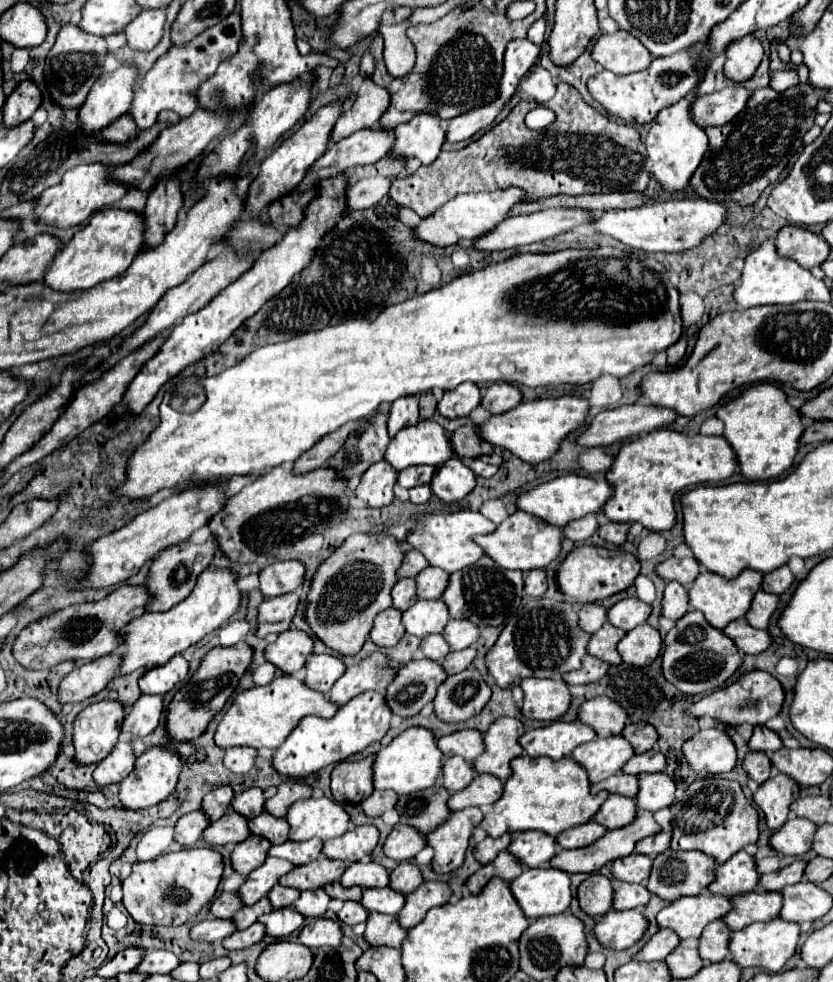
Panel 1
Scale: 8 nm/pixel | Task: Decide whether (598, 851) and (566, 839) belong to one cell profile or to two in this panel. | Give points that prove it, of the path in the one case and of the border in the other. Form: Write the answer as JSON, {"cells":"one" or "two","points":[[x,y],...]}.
{"cells":"two","points":[[559,848],[565,850],[584,848],[600,840],[601,836],[604,836],[608,830]]}

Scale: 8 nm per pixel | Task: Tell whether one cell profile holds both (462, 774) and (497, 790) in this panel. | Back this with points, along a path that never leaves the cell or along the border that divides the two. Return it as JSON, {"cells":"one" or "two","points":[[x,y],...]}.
{"cells":"two","points":[[452,793],[469,786],[478,773]]}

